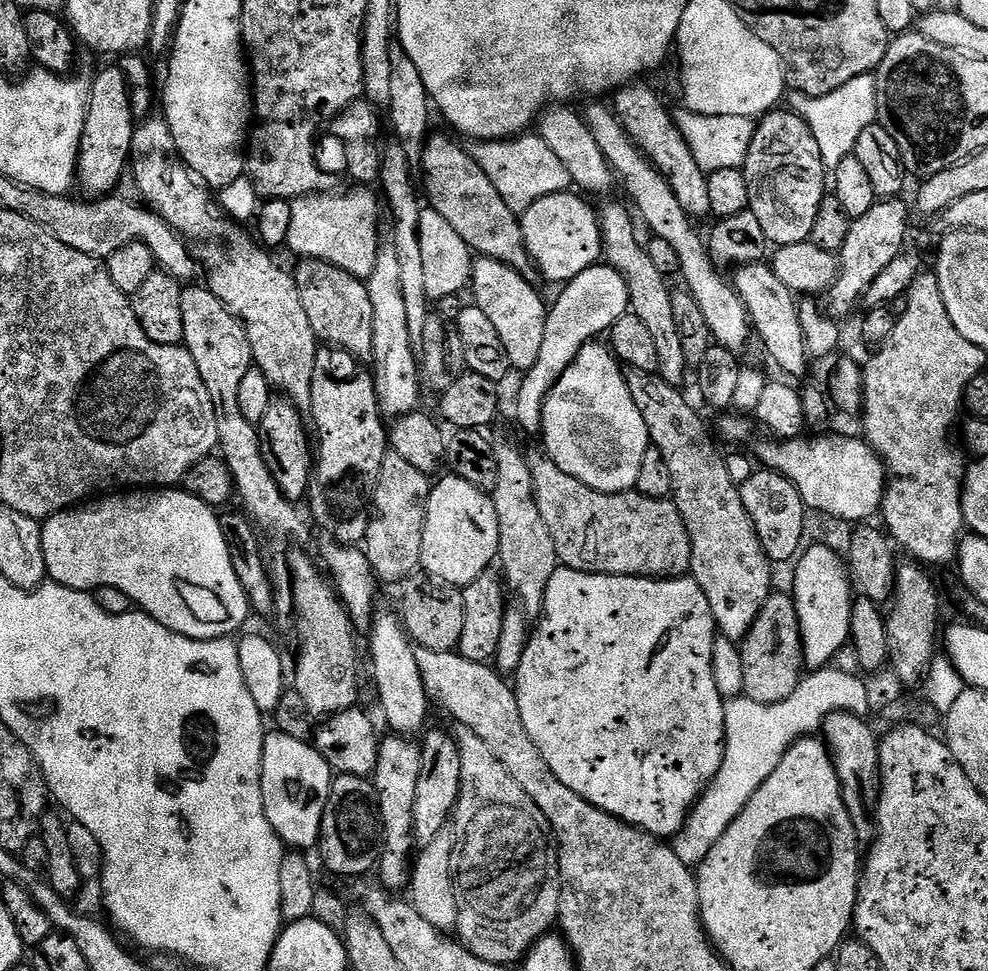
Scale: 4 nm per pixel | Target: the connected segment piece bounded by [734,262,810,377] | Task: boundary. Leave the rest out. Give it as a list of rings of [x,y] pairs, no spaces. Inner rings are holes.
[[[767,263],[742,264],[735,269],[735,272],[736,294],[743,302],[751,327],[755,335],[756,332],[760,335],[769,358],[785,372],[783,373],[785,377],[802,375],[804,367],[810,363],[810,357],[804,349],[804,335],[800,325],[797,297],[786,286],[782,286],[782,282]]]

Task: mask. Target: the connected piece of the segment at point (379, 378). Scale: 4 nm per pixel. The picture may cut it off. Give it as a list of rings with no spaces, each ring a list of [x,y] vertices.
[[[383,245],[376,255],[374,270],[366,278],[366,286],[373,309],[374,342],[370,366],[375,382],[376,400],[383,417],[403,418],[419,407],[420,379],[418,360],[410,342],[412,326],[406,316],[400,265],[391,245]]]

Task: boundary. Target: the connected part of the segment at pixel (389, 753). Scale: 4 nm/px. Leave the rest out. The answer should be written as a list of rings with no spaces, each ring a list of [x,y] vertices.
[[[388,734],[380,741],[378,762],[374,773],[376,794],[380,806],[380,823],[382,825],[382,851],[378,856],[379,883],[385,889],[407,889],[414,867],[414,851],[412,852],[412,820],[414,813],[414,790],[418,790],[418,774],[420,773],[420,748],[412,745],[407,735]]]

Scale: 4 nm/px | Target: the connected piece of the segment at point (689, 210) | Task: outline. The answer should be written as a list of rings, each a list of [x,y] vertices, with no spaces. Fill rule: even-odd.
[[[644,82],[625,84],[615,93],[614,111],[620,119],[620,125],[628,132],[637,148],[651,160],[659,172],[666,178],[670,190],[674,190],[674,198],[686,214],[693,218],[707,217],[710,213],[710,186],[706,173],[694,162],[694,154],[690,154],[690,146],[686,138],[682,138],[682,130],[678,130],[675,115],[660,101],[660,96]]]

